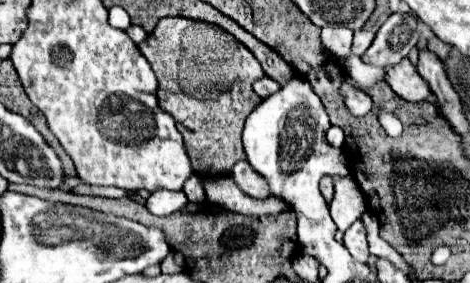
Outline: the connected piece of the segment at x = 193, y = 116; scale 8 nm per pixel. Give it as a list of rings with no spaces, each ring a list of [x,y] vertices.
[[[161,18],[159,26],[139,44],[139,50],[149,58],[157,74],[161,108],[175,118],[195,174],[199,178],[227,176],[239,160],[245,160],[241,146],[243,122],[249,110],[261,104],[253,82],[263,78],[265,72],[237,38],[221,30],[221,50],[225,50],[225,58],[229,58],[229,86],[225,86],[225,78],[217,78],[217,70],[213,70],[213,62],[209,62],[209,42],[189,42],[189,54],[181,54],[181,38],[185,38],[189,26],[193,26],[189,18]]]

